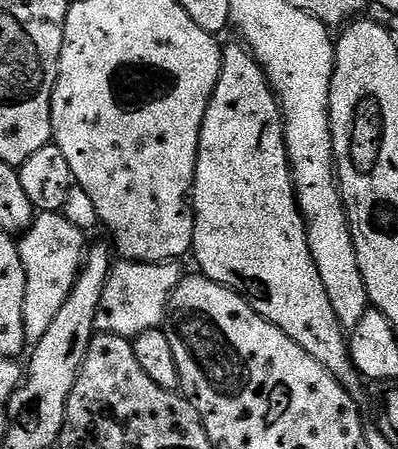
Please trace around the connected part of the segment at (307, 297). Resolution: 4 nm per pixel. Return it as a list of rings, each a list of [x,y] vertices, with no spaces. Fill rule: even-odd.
[[[237,44],[237,46],[225,45],[223,47],[222,68],[218,76],[218,84],[214,88],[214,96],[210,100],[210,104],[206,108],[206,116],[202,120],[196,175],[194,176],[190,201],[192,203],[192,212],[196,216],[194,240],[192,241],[190,254],[191,257],[196,257],[196,262],[200,265],[199,273],[203,277],[214,280],[218,284],[222,284],[242,295],[250,304],[250,308],[254,308],[254,312],[258,312],[267,322],[274,324],[286,336],[290,336],[290,340],[294,340],[294,344],[298,344],[298,348],[302,348],[310,356],[314,356],[314,360],[318,360],[318,364],[322,364],[328,369],[336,377],[338,384],[342,384],[342,388],[346,388],[346,392],[350,397],[357,400],[363,399],[364,386],[366,387],[365,379],[361,378],[359,372],[356,371],[355,364],[352,362],[352,353],[348,347],[349,335],[346,333],[344,325],[338,320],[338,316],[334,316],[330,296],[326,296],[326,284],[322,284],[322,276],[318,276],[318,264],[314,264],[314,256],[310,252],[308,231],[304,224],[300,205],[296,199],[296,185],[292,183],[292,169],[288,163],[286,140],[284,139],[284,113],[280,111],[280,102],[277,100],[272,86],[268,83],[268,77],[264,75],[264,70],[256,63],[256,57],[253,56],[251,50],[243,44]]]

